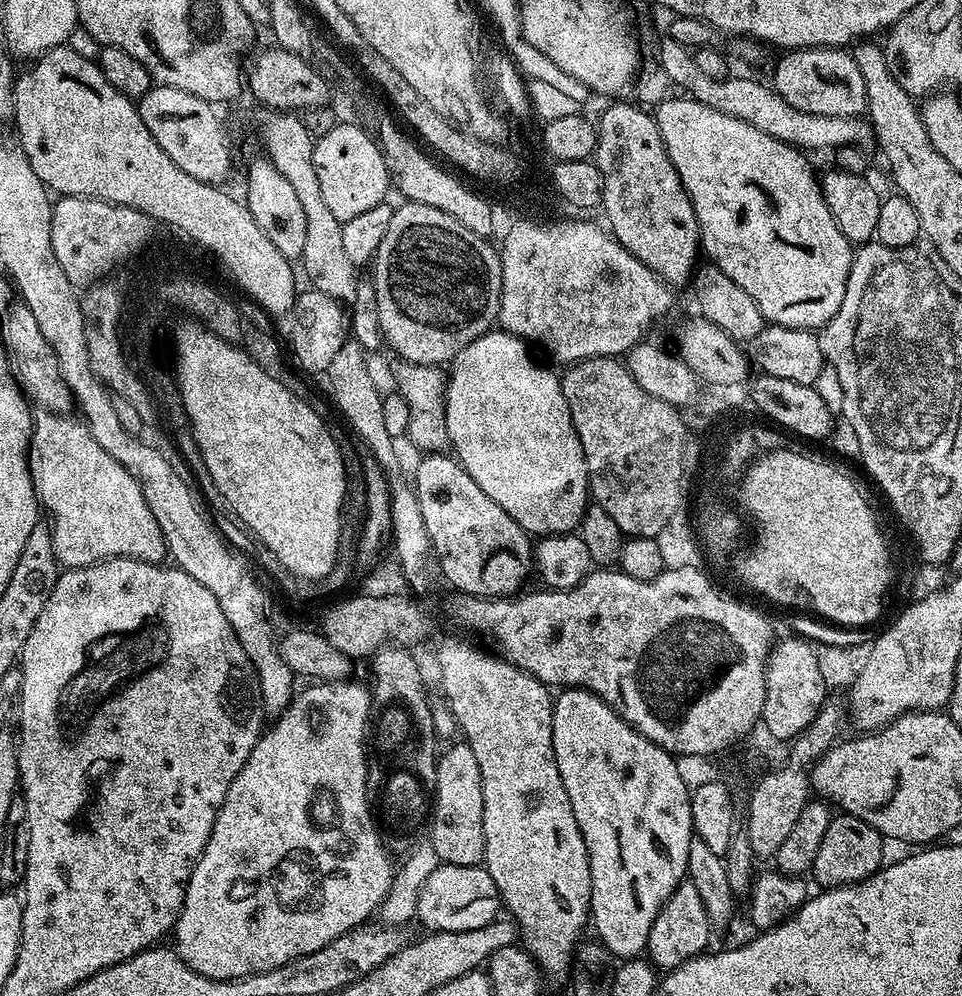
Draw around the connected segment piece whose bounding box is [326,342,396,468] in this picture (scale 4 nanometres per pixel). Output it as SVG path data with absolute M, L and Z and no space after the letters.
M345 342L342 350L338 350L338 354L334 356L334 362L330 362L326 373L328 384L332 387L333 397L331 396L331 399L334 401L334 404L334 399L336 399L336 404L340 407L341 414L348 419L349 426L364 439L364 444L372 451L373 458L376 459L382 467L392 468L396 464L396 448L392 445L395 444L393 436L386 434L386 425L384 419L382 419L382 402L384 401L384 396L382 392L376 389L376 380L372 377L372 372L368 369L368 364L364 359L366 359L364 349L355 342Z

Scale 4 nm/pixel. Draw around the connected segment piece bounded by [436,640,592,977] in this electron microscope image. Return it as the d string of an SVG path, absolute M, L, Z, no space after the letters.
M448 640L436 652L436 660L440 663L440 684L444 687L446 707L452 711L459 731L464 731L463 739L474 750L474 758L478 758L478 770L482 774L482 830L484 831L484 862L483 867L488 869L490 878L494 878L494 886L498 886L501 905L507 915L518 925L519 935L522 937L523 947L532 957L537 969L545 977L564 976L574 964L574 953L581 943L584 927L590 924L592 910L592 879L590 878L590 858L586 850L586 842L582 838L582 830L578 830L578 818L574 818L574 806L570 806L570 794L566 794L566 786L562 786L562 774L558 774L558 762L554 758L552 745L552 705L554 696L549 685L534 678L529 672L523 672L518 665L505 660L499 654L491 651L483 652L472 644L463 644L460 640Z

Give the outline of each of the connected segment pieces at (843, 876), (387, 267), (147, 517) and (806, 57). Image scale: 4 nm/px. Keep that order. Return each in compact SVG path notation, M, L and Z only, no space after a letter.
M847 814L833 815L830 826L826 826L826 835L818 845L818 854L812 863L811 879L820 883L821 889L841 888L847 884L857 884L880 871L884 856L885 837L874 826L862 822Z
M402 204L392 213L386 238L382 238L382 246L378 246L371 269L370 283L376 290L380 335L383 343L401 356L401 361L448 366L463 348L497 323L502 290L500 254L488 245L485 237L467 229L450 214L430 205Z
M49 410L35 413L32 421L32 438L30 441L30 467L32 485L36 488L38 503L52 519L50 531L54 542L56 561L65 569L84 568L101 560L109 560L115 556L125 556L135 560L145 560L151 564L161 563L166 556L164 535L150 514L150 506L146 506L146 498L140 489L140 483L134 479L113 456L88 432L87 424L72 421L73 417Z
M793 49L783 56L785 57L777 62L772 72L770 84L790 106L827 117L857 117L867 111L865 79L862 78L861 68L847 49Z

